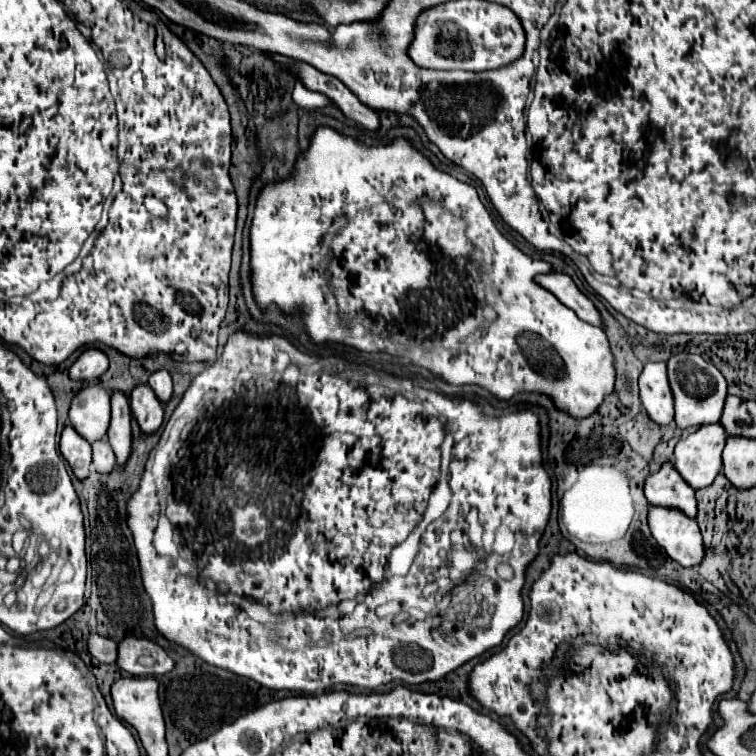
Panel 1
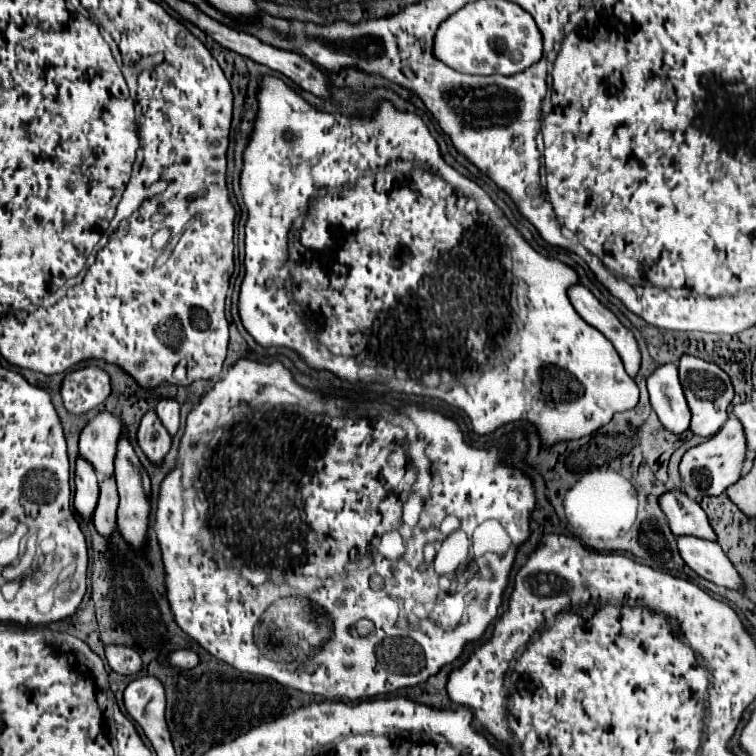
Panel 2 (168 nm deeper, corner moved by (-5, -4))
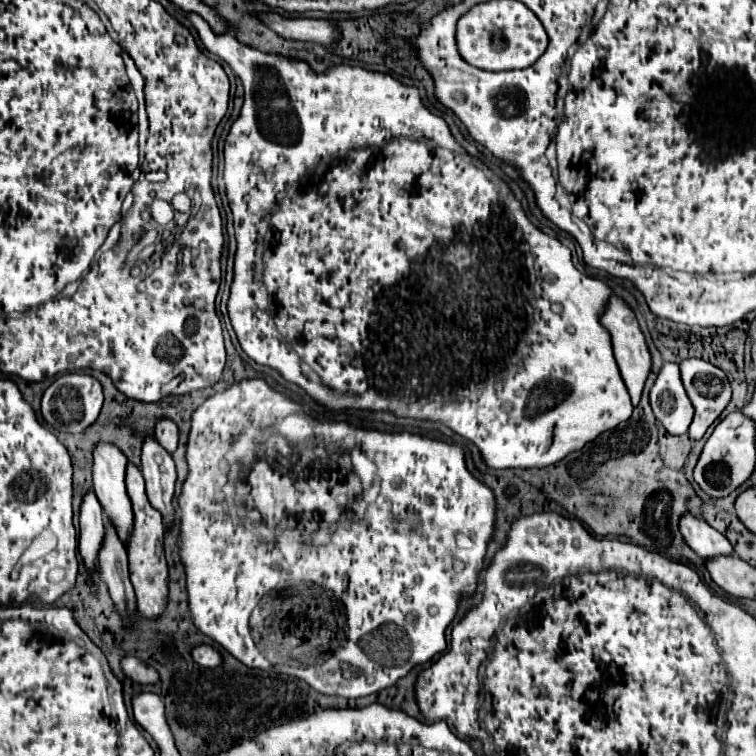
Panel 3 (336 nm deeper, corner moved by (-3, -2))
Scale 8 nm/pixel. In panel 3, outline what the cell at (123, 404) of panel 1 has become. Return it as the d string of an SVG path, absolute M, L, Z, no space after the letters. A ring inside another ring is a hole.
M128 463L126 467L126 489L128 497L132 501L132 511L134 511L134 523L126 541L126 553L128 553L128 569L130 569L130 581L136 591L138 599L138 609L146 617L156 617L162 613L166 605L166 579L168 579L168 567L164 559L164 549L162 549L162 537L164 537L164 525L162 525L162 515L158 509L152 507L152 503L146 497L146 483L142 479L142 471L134 465Z

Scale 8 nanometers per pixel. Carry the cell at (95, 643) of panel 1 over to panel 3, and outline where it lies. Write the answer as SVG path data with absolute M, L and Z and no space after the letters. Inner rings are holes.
M126 655L122 657L122 671L126 677L130 677L132 681L136 683L156 683L158 681L158 673L154 667L146 665L144 661L140 661L138 657L132 657L132 655Z

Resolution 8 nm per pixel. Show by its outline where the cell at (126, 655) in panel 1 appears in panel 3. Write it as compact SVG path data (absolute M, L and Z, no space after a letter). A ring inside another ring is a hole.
M198 645L192 649L192 659L202 667L216 667L220 663L220 653L210 645Z

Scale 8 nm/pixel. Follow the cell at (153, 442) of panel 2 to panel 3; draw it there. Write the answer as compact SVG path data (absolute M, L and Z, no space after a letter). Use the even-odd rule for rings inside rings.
M154 435L142 437L142 475L146 479L146 493L150 503L166 517L172 517L172 497L176 469L172 455L156 443Z

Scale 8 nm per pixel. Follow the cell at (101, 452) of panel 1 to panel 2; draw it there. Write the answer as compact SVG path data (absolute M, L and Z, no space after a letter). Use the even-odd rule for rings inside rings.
M110 477L108 481L100 483L100 499L98 499L94 519L92 519L96 531L104 539L110 539L118 529L116 509L118 509L118 491L116 491L116 481Z

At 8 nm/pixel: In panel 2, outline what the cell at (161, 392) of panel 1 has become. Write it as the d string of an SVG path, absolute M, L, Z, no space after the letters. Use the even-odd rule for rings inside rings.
M160 399L156 405L156 415L162 421L162 425L168 429L168 433L174 437L180 427L180 405L174 399Z

